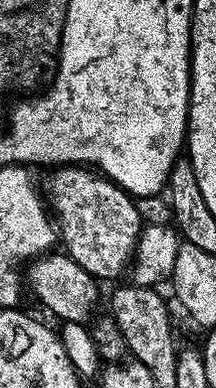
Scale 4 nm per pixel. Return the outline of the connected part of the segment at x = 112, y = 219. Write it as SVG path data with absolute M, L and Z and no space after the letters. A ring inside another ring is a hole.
M61 165L54 171L57 172L49 179L47 203L55 216L60 242L65 242L64 254L79 261L98 281L113 279L124 271L126 274L143 226L143 212L134 196L85 165Z

